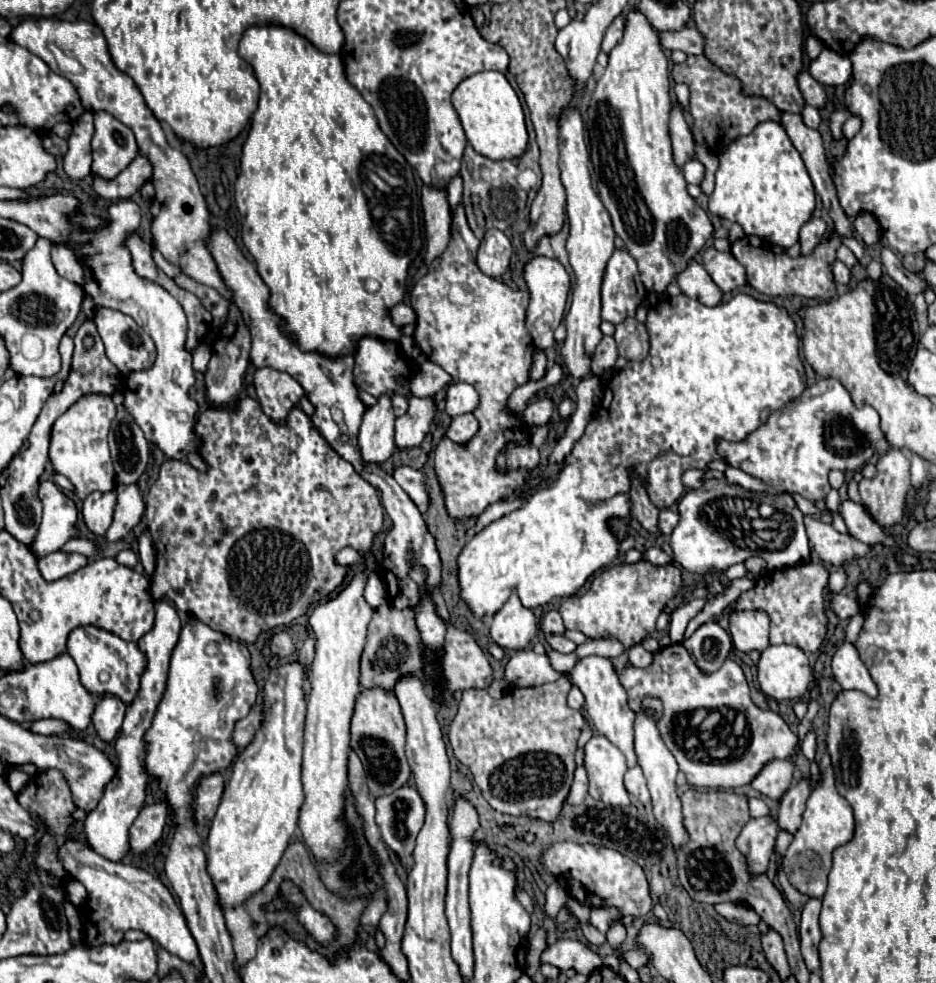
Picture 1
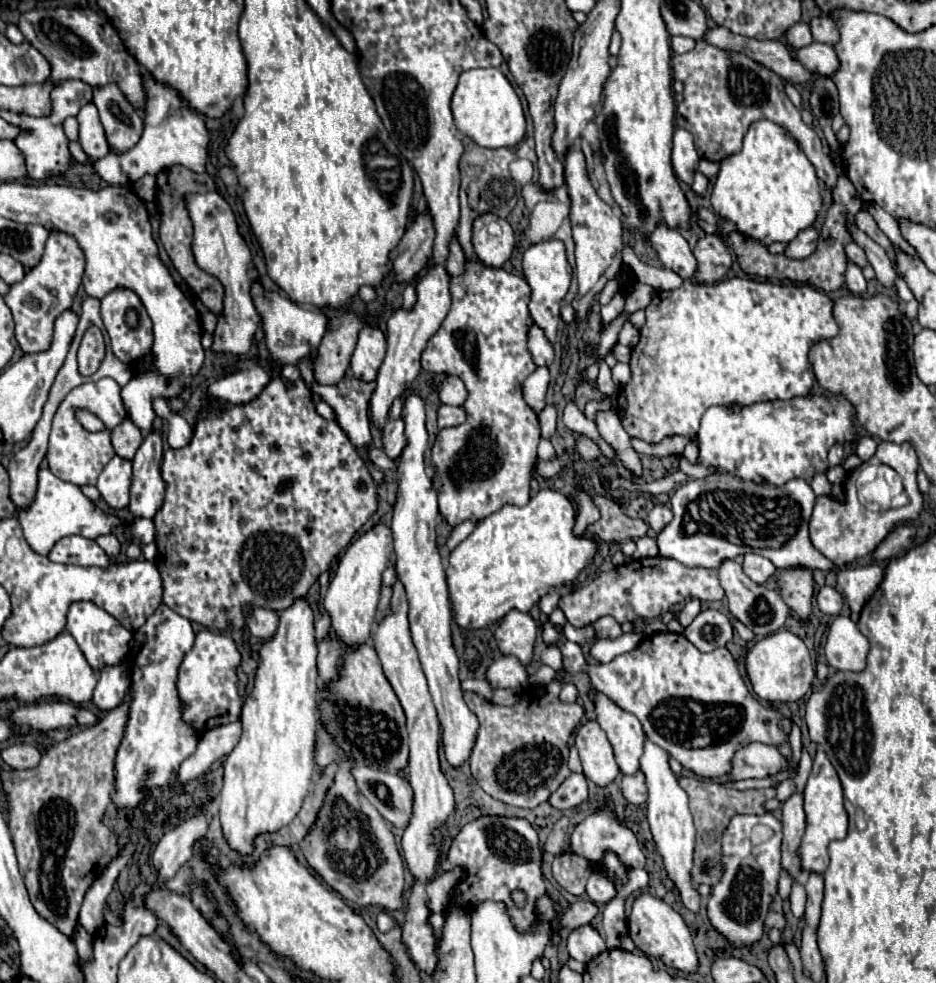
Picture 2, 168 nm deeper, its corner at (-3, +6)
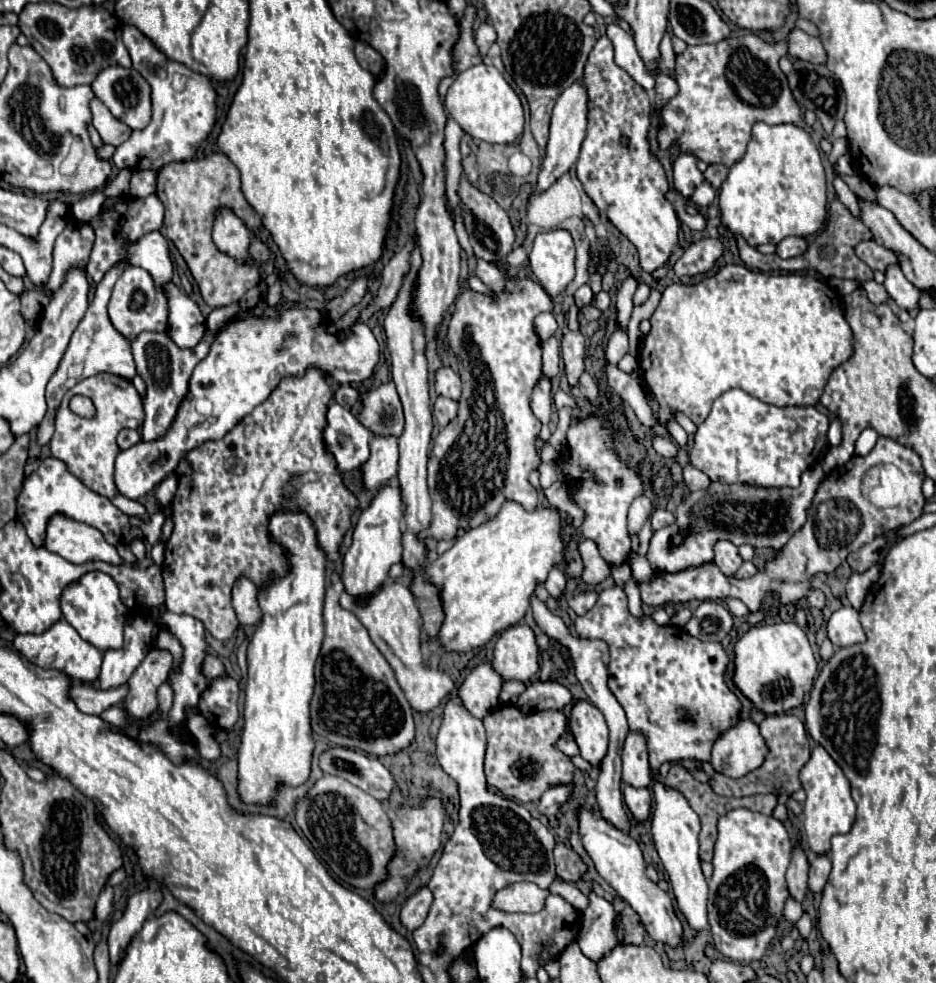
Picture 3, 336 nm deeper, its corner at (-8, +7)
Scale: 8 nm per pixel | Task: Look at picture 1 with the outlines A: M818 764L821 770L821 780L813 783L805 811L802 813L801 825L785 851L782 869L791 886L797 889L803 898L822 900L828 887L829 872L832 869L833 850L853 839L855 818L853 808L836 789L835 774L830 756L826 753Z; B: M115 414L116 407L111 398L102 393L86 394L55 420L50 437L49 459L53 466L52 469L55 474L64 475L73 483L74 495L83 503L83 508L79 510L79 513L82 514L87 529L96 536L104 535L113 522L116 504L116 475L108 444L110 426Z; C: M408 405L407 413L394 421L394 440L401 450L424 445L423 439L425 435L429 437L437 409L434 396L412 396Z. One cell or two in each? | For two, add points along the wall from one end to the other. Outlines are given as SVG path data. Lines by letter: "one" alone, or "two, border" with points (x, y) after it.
A: one
B: two, border (115, 490), (108, 492), (95, 490), (82, 500)
C: one

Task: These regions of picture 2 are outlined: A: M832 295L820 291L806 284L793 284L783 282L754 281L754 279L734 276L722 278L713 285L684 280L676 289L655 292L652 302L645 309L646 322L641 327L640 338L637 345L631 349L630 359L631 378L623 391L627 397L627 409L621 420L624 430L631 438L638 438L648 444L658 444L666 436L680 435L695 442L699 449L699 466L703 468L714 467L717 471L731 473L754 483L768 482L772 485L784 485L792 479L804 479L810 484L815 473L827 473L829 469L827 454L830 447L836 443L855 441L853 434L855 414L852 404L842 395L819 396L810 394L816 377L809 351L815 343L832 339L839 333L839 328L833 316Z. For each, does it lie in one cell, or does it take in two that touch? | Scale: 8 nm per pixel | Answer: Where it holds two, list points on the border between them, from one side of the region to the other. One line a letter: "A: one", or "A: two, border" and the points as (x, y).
A: two, border (809, 394), (747, 405), (738, 402), (713, 404), (701, 417), (695, 434), (696, 442)

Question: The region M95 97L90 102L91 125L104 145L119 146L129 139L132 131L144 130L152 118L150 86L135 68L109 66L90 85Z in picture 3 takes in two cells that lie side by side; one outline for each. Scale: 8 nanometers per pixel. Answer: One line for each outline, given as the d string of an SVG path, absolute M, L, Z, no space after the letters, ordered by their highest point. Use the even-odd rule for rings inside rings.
M109 66L97 75L90 86L95 97L109 108L113 117L121 120L131 131L144 130L149 125L152 118L150 86L135 68Z
M93 97L90 102L91 125L95 127L104 145L119 146L126 142L132 133L127 125L113 117L111 111L101 100Z

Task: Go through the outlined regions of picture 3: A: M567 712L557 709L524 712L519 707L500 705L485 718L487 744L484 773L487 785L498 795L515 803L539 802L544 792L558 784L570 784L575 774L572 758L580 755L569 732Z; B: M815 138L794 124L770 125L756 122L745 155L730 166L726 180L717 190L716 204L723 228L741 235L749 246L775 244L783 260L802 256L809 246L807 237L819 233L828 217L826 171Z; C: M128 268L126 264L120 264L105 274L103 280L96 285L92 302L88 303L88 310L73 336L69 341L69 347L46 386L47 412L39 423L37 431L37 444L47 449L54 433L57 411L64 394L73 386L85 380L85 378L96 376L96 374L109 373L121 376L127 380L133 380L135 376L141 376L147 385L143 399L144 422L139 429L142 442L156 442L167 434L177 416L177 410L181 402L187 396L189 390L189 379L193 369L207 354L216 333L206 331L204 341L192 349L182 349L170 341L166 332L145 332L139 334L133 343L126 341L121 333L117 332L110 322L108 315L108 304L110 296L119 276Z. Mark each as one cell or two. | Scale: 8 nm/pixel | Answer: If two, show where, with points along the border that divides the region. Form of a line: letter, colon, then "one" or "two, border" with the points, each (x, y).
A: two, border (568, 732), (555, 744), (571, 759)
B: two, border (806, 238), (800, 235), (789, 235), (775, 244)
C: two, border (131, 343), (131, 355), (137, 375)

